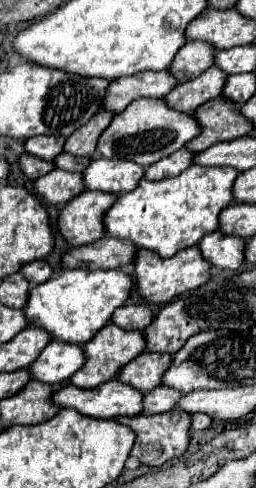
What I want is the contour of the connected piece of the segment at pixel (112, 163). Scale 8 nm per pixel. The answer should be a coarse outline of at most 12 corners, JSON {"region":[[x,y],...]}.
{"region":[[94,158],[90,190],[126,194],[146,168],[132,160]]}

